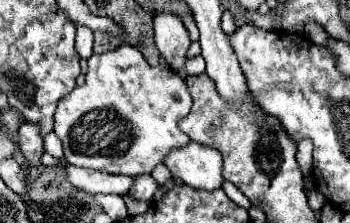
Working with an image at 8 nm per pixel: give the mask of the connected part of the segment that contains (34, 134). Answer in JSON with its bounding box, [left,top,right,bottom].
[18,122,44,166]

